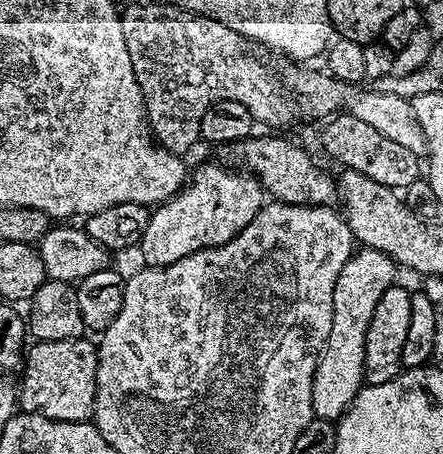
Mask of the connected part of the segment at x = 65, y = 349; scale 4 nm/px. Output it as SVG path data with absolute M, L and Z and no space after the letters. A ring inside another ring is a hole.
M94 340L35 341L26 350L21 366L23 382L17 385L17 405L22 412L36 413L54 421L92 420L95 411L95 363L97 345Z

